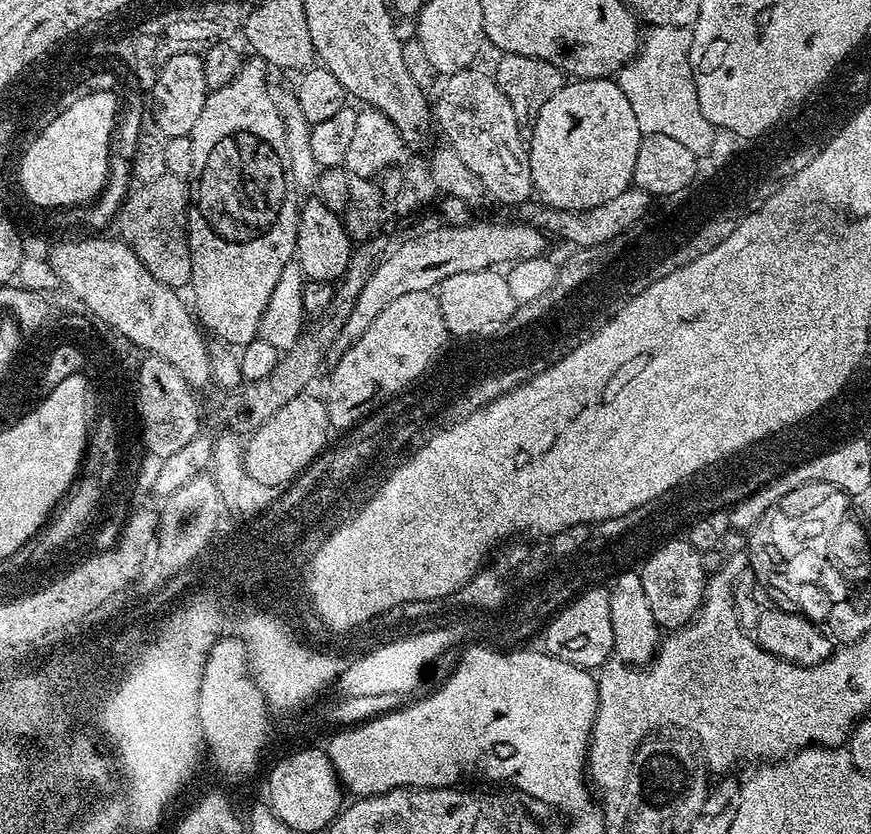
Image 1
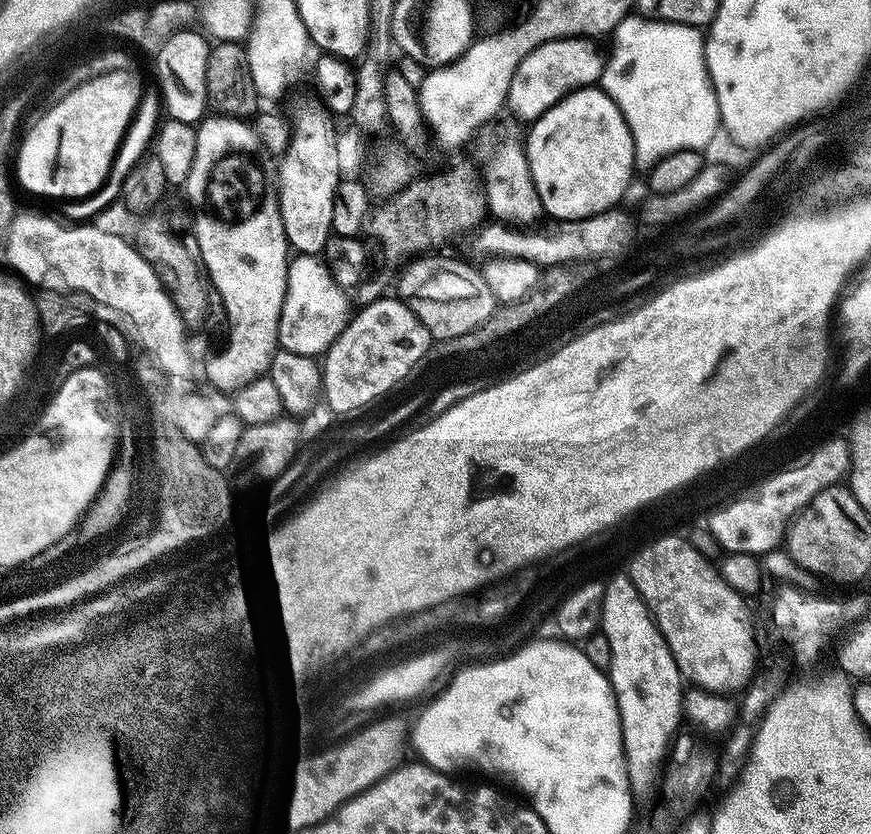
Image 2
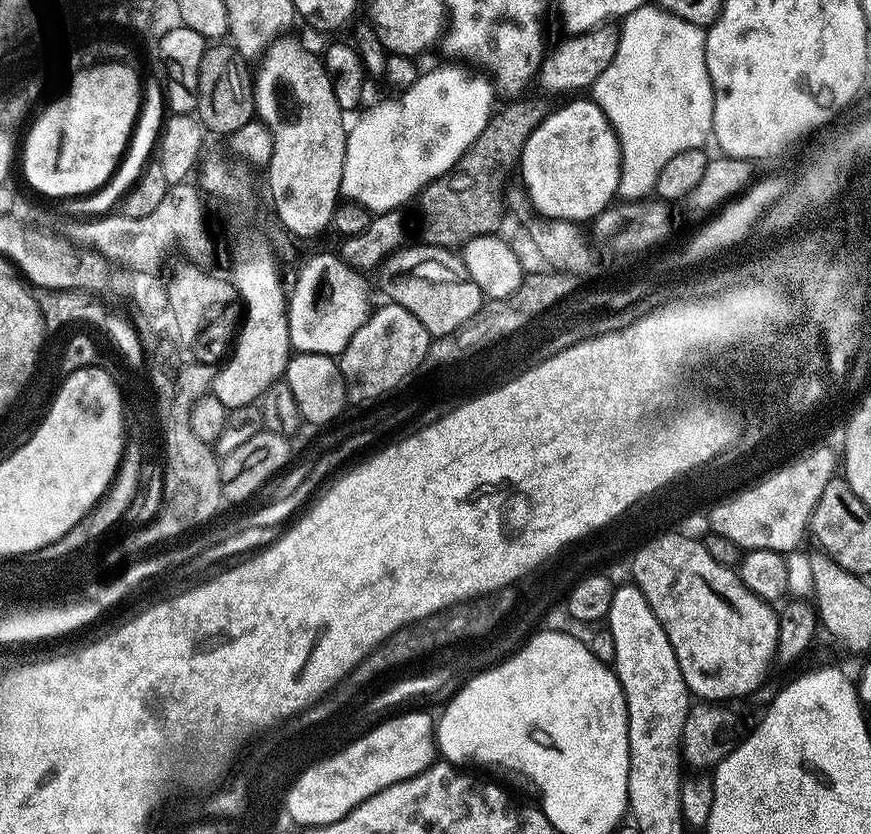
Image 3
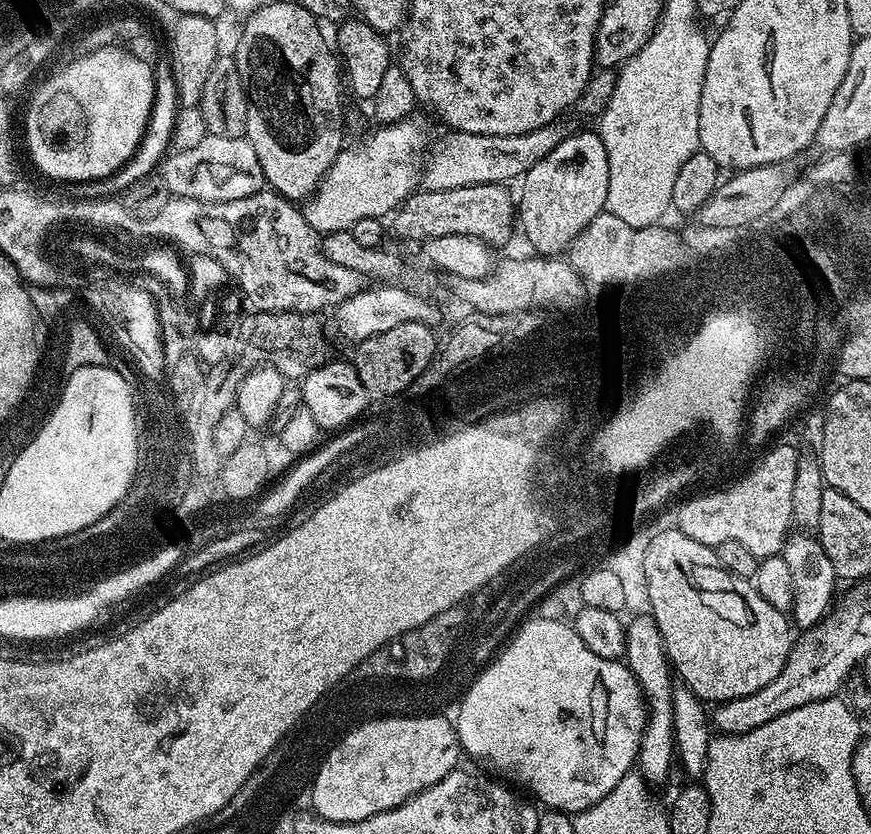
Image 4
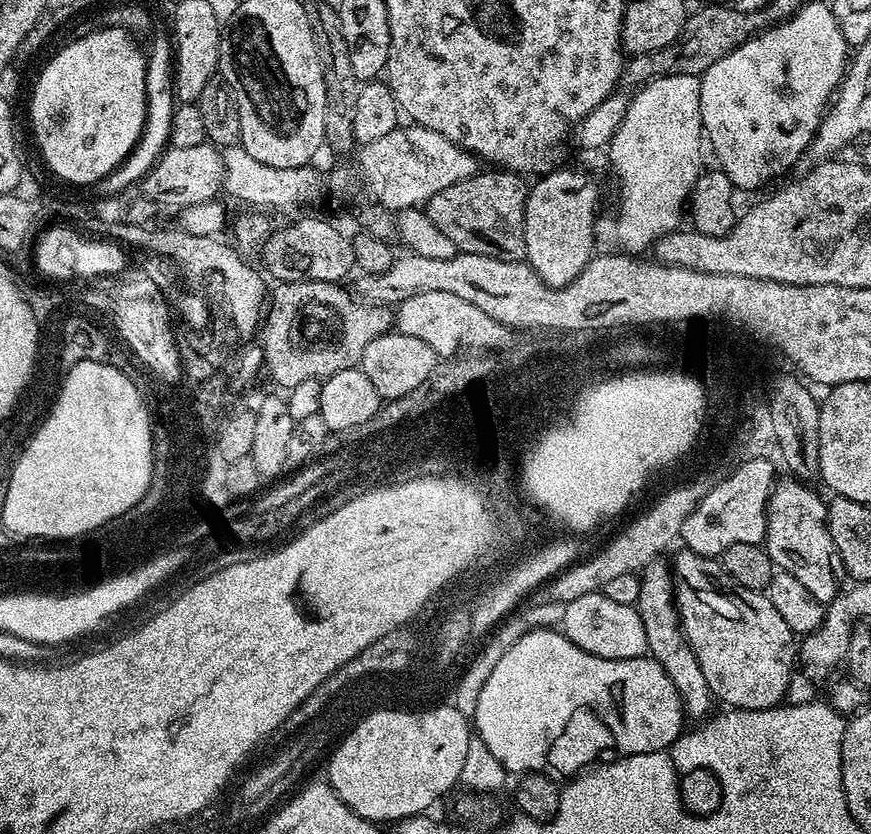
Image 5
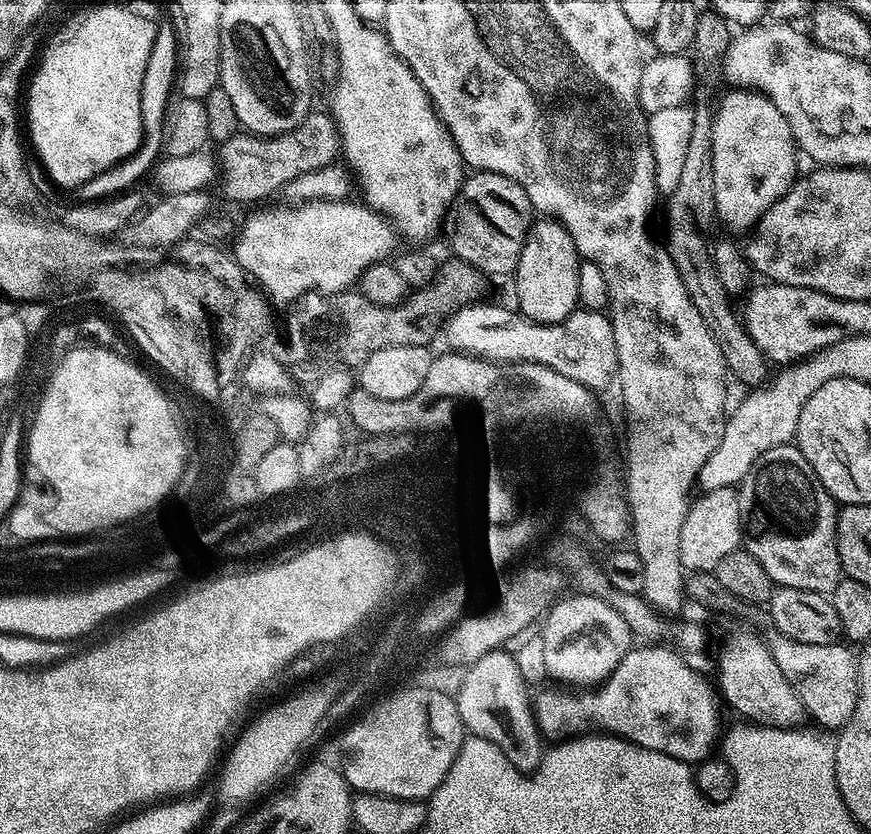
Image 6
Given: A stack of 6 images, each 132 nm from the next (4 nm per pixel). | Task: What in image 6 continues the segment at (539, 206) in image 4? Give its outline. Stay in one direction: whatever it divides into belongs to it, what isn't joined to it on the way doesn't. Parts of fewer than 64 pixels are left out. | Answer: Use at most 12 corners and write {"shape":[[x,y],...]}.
{"shape":[[559,219],[528,230],[519,311],[557,324],[577,311],[582,257]]}

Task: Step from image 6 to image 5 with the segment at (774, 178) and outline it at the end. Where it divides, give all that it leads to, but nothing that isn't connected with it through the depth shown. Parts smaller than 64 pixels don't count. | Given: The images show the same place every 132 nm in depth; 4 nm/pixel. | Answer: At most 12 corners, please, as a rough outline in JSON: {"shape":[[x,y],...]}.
{"shape":[[808,2],[699,77],[733,189],[807,153],[850,46]]}

